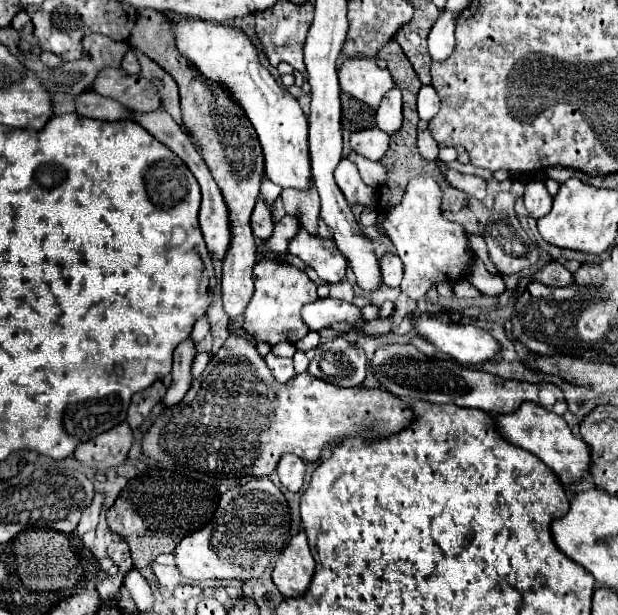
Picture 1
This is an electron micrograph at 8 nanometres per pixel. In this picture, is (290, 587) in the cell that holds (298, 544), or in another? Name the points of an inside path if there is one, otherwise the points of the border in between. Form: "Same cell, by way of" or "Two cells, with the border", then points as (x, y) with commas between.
Same cell, by way of (290, 566)

